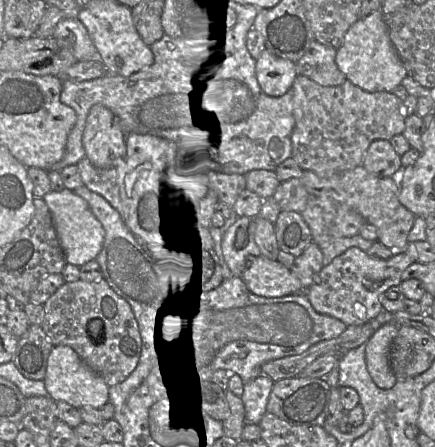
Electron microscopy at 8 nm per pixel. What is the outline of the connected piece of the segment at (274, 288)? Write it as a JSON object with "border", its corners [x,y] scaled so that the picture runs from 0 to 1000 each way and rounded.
{"border":[[[600,570],[568,573],[549,620],[568,647],[591,662],[630,667],[697,655],[690,626],[667,602]]]}

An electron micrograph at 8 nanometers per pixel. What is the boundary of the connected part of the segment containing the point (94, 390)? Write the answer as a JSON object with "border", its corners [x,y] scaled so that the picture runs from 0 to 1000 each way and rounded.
{"border":[[[129,772],[117,781],[99,852],[110,884],[124,897],[149,897],[175,913],[211,908],[228,915],[251,897],[251,864],[237,846],[211,830],[166,779],[149,772]]]}

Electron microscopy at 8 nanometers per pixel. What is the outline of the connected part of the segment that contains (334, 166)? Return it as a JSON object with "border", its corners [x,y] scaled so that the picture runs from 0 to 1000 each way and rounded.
{"border":[[[697,168],[680,170],[671,204],[676,284],[669,351],[697,383],[713,380],[738,396],[834,369],[837,347],[860,313],[894,315],[908,302],[924,302],[931,286],[924,226],[901,206],[846,206],[802,179],[777,192],[740,192]]]}

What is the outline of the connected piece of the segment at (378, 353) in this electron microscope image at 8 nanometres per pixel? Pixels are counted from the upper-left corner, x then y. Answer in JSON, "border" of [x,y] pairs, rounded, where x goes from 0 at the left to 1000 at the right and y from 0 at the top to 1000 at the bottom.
{"border":[[[887,723],[874,729],[841,765],[839,808],[857,855],[876,870],[901,868],[913,846],[894,814],[894,785],[917,729]]]}

